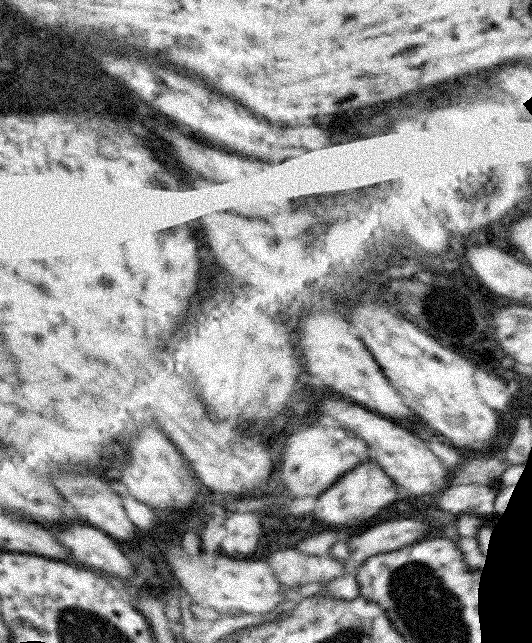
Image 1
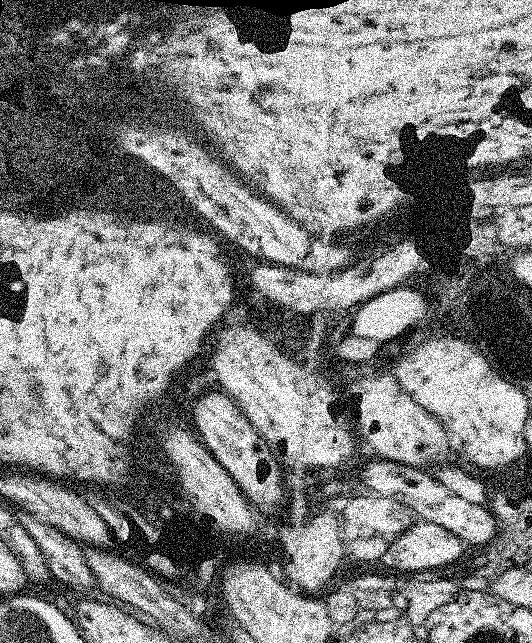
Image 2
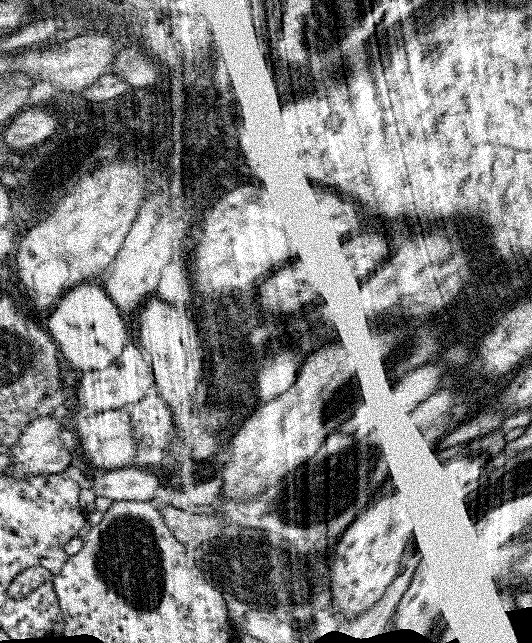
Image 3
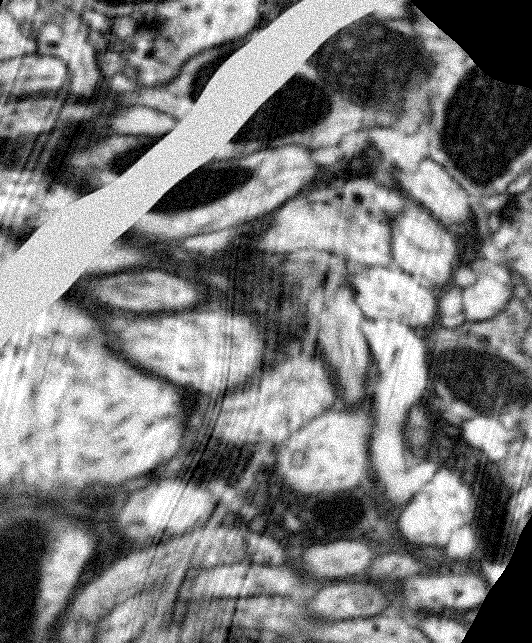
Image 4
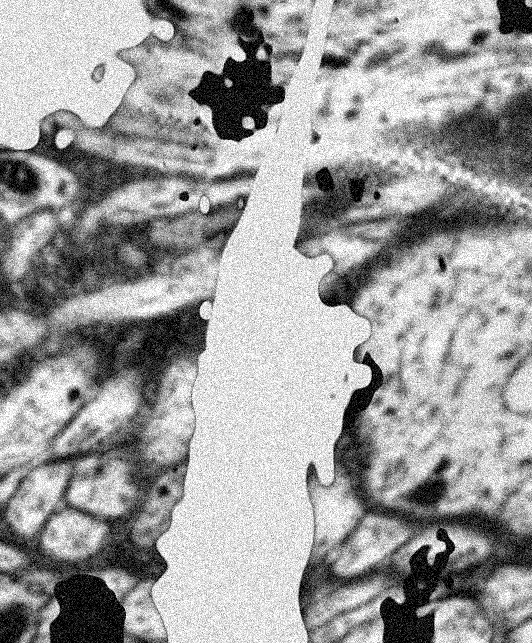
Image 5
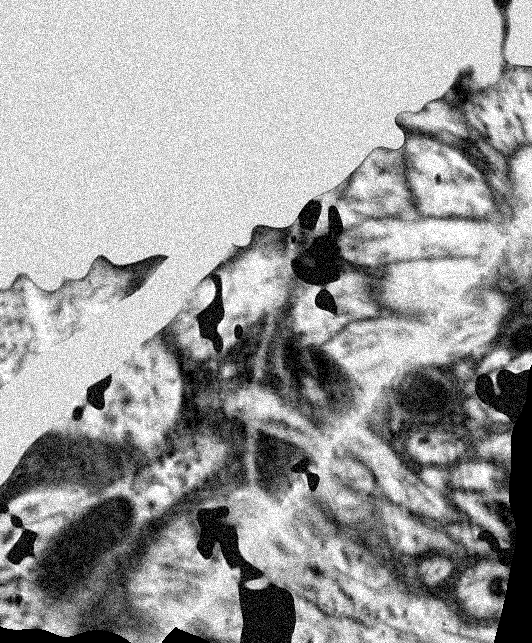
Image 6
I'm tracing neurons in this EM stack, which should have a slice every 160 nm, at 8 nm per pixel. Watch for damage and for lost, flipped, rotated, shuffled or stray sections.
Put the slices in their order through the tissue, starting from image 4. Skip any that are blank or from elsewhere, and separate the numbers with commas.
4, 3, 6, 2, 1, 5

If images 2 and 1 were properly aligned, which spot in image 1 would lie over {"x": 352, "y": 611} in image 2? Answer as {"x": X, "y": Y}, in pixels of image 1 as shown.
{"x": 280, "y": 570}

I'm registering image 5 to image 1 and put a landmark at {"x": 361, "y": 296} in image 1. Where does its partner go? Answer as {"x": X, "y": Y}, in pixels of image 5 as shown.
{"x": 110, "y": 307}

